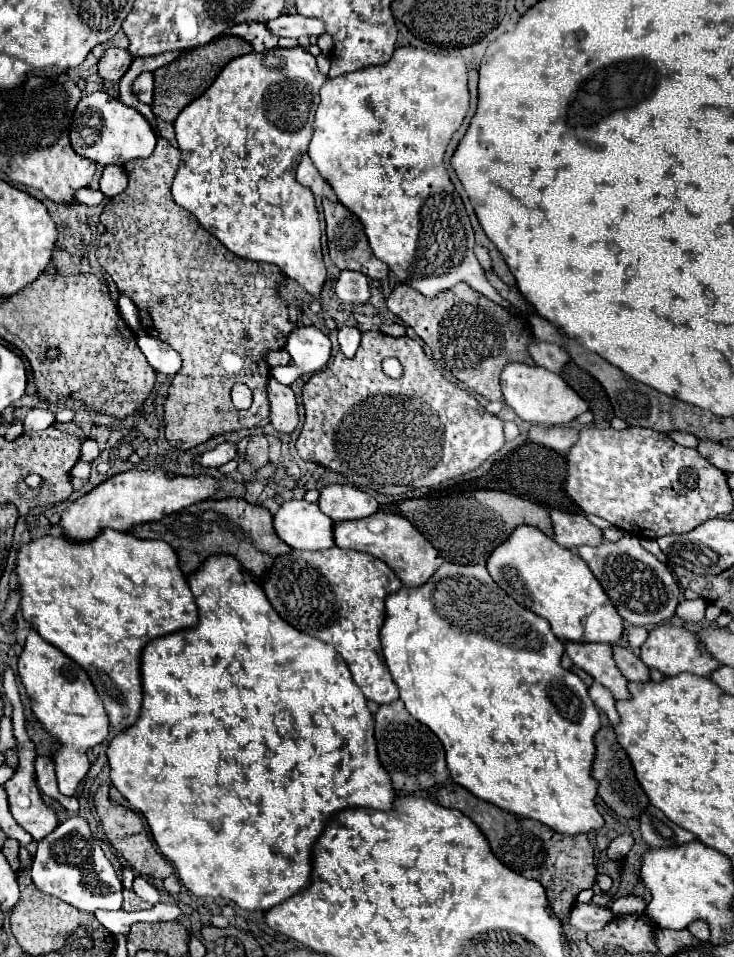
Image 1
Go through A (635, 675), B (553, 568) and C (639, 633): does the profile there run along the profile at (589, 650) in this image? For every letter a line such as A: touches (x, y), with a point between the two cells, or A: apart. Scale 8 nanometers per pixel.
A: touches (617, 665)
B: touches (589, 642)
C: apart

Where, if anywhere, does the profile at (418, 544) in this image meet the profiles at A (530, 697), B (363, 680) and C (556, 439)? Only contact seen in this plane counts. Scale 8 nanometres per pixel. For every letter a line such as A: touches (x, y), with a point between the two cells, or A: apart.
A: touches (426, 581)
B: touches (375, 557)
C: apart

